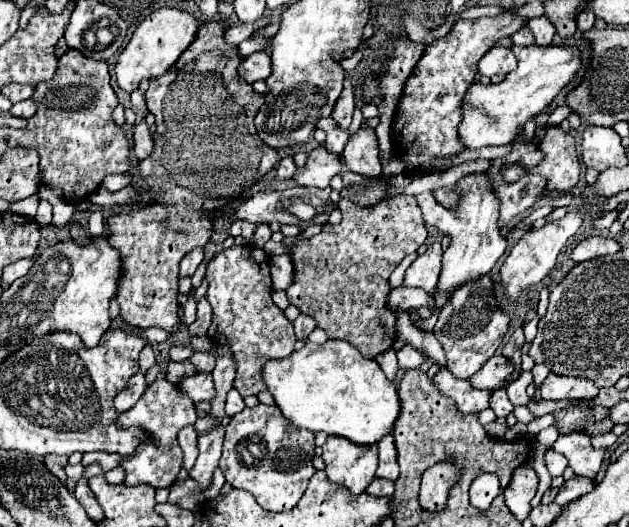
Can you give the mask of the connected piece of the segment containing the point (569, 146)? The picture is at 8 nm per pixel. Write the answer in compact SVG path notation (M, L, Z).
M560 126L546 128L546 136L540 142L546 158L534 168L534 172L548 178L548 192L566 192L578 184L580 162L574 148L574 138Z

